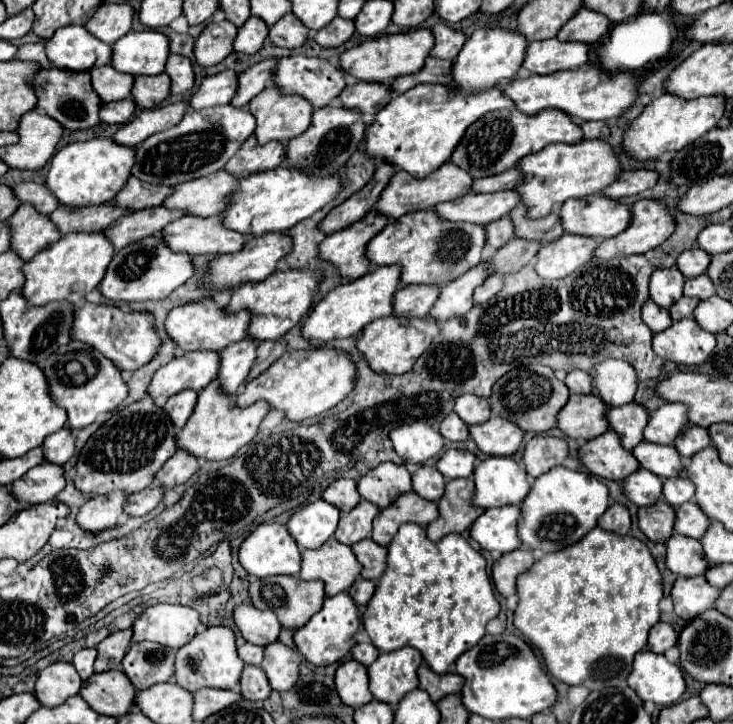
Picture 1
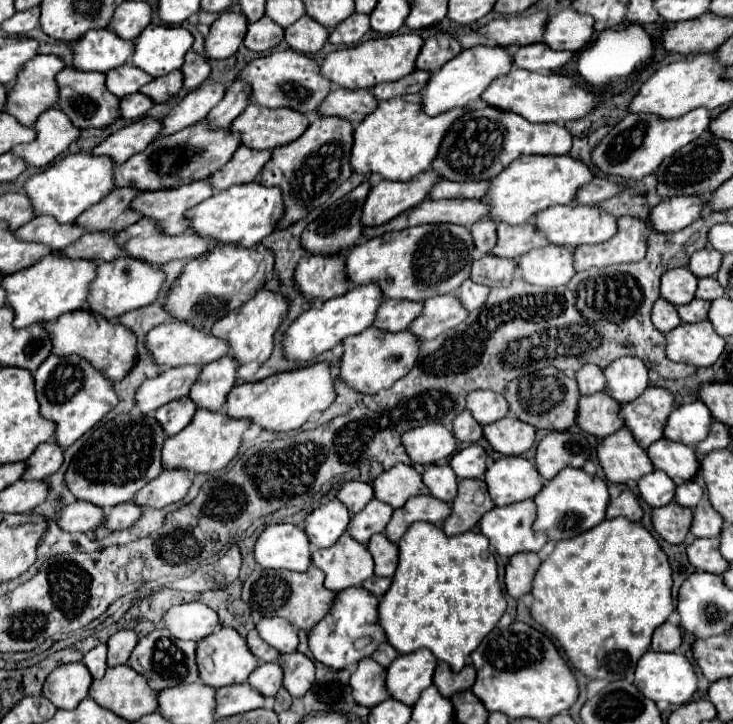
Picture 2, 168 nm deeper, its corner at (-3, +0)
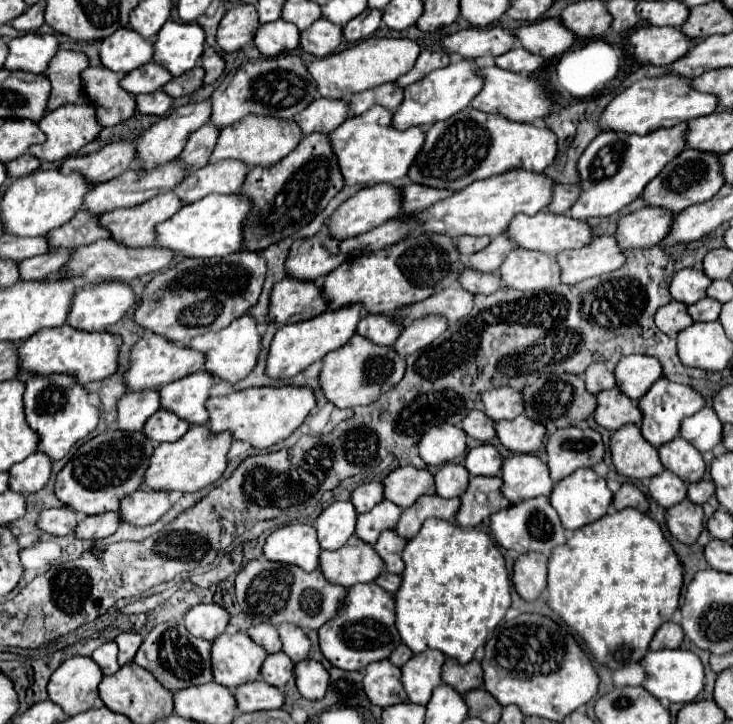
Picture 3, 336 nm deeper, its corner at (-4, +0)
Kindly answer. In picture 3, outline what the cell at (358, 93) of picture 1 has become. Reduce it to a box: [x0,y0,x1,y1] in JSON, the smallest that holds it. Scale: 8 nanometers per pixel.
[293,97,349,135]

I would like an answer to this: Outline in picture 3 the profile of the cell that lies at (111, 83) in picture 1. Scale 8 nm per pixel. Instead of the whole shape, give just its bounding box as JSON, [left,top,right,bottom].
[121,63,173,95]

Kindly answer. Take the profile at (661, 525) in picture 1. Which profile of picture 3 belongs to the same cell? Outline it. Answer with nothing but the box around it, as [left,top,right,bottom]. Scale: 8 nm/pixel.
[667,499,703,545]

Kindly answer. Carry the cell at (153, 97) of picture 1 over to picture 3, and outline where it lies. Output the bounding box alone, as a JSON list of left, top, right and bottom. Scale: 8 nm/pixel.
[163,65,203,97]

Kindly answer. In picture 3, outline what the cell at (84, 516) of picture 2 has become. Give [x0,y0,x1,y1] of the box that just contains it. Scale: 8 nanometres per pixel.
[35,507,77,537]

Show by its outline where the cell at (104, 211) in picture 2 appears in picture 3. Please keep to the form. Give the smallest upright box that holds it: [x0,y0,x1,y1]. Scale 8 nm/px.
[45,211,109,249]

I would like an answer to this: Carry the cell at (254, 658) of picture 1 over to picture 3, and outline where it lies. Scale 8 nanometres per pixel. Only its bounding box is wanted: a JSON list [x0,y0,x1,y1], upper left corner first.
[249,623,281,653]

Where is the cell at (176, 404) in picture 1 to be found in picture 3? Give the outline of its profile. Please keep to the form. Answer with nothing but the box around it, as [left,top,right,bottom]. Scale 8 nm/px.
[143,409,189,445]

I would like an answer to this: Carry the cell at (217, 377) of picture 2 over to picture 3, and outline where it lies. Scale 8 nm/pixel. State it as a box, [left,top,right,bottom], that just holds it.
[159,371,213,425]

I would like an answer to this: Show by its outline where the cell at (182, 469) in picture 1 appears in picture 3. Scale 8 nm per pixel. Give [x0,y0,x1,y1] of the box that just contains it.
[119,489,171,527]

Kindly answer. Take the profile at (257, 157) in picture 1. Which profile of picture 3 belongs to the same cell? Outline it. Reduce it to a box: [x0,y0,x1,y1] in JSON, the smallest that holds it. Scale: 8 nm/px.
[173,161,247,205]

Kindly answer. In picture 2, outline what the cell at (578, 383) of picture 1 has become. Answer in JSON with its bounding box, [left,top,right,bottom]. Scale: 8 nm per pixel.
[576,365,606,395]

